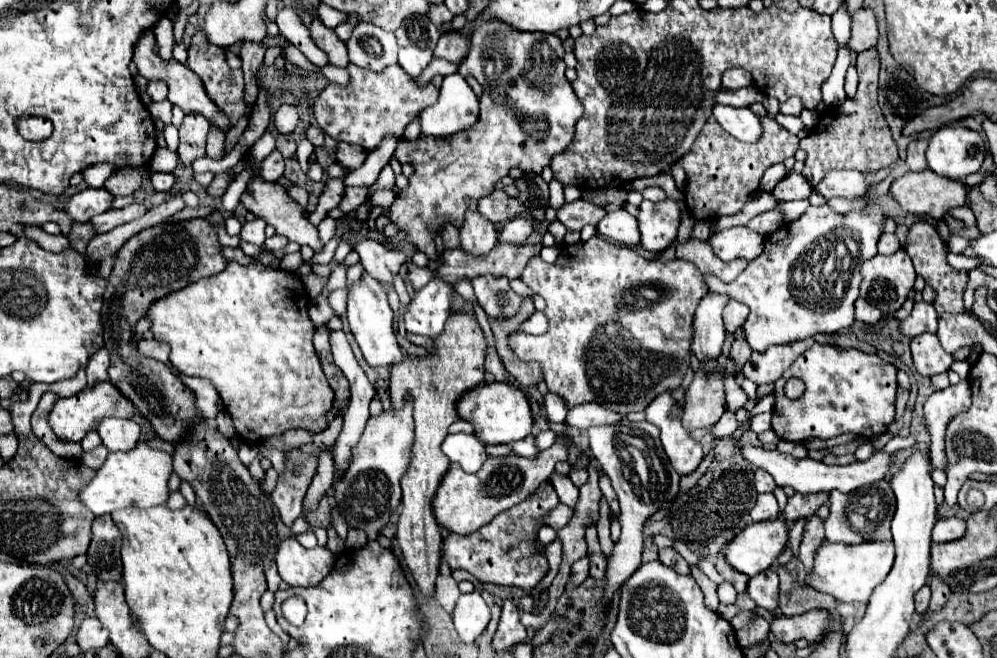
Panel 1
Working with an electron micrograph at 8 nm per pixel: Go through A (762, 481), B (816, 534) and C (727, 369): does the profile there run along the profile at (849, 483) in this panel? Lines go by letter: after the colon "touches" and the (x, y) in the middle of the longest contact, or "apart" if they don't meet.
A: touches (770, 474)
B: apart
C: apart

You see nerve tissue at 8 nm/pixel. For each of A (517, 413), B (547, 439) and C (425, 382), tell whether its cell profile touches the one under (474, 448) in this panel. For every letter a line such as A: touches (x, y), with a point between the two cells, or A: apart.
A: touches (479, 438)
B: apart
C: touches (442, 449)

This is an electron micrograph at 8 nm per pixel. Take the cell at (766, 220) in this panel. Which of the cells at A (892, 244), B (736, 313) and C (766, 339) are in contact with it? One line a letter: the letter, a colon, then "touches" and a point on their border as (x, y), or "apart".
A: apart
B: apart
C: touches (775, 230)

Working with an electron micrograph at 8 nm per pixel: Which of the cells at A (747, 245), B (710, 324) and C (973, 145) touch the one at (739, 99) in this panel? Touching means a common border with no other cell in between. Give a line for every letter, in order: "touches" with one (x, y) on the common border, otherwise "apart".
A: apart
B: apart
C: apart

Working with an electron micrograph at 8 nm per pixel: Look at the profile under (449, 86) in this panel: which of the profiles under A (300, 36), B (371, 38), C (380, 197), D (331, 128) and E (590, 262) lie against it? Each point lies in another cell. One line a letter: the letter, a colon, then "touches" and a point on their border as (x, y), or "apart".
A: apart
B: apart
C: apart
D: touches (430, 105)
E: apart

